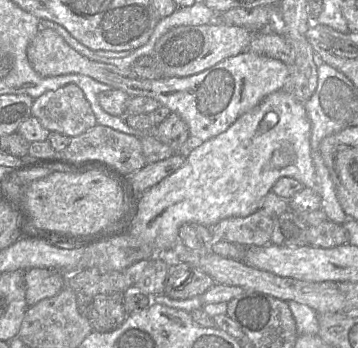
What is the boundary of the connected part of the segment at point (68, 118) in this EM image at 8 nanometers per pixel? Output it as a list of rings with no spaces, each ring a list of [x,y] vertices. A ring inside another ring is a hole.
[[[67,84],[34,99],[31,115],[50,132],[76,137],[96,126],[96,118],[83,91]]]

